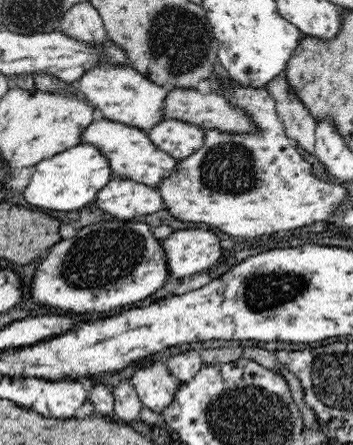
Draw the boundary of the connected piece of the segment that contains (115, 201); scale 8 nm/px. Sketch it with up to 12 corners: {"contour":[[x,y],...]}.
{"contour":[[112,177],[93,206],[115,220],[163,210],[155,187]]}

